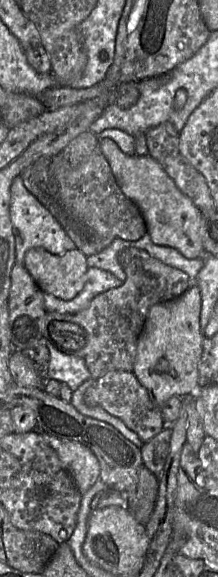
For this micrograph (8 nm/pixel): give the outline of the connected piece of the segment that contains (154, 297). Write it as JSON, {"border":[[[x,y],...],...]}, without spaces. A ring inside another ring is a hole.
{"border":[[[131,247],[123,250],[119,254],[119,262],[126,273],[126,280],[121,286],[98,294],[88,307],[80,312],[68,314],[53,311],[45,315],[42,338],[52,343],[62,353],[83,358],[93,380],[109,371],[132,372],[138,339],[151,307],[181,296],[195,284],[185,272],[164,264],[141,249]]]}

